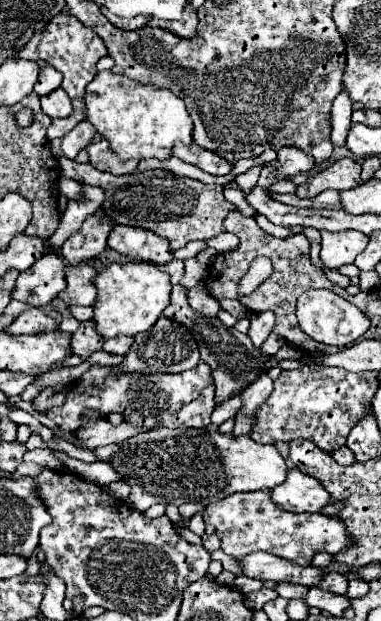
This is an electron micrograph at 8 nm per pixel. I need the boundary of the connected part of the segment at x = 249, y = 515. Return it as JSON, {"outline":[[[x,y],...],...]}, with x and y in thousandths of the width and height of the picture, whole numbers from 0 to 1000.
{"outline":[[[703,786],[677,792],[625,792],[535,818],[535,841],[567,850],[567,860],[583,870],[583,886],[598,895],[635,899],[688,886],[798,911],[819,905],[829,889],[887,892],[934,876],[924,863],[908,860],[908,847],[887,831],[740,824],[730,812],[709,805],[709,792],[714,789]]]}

